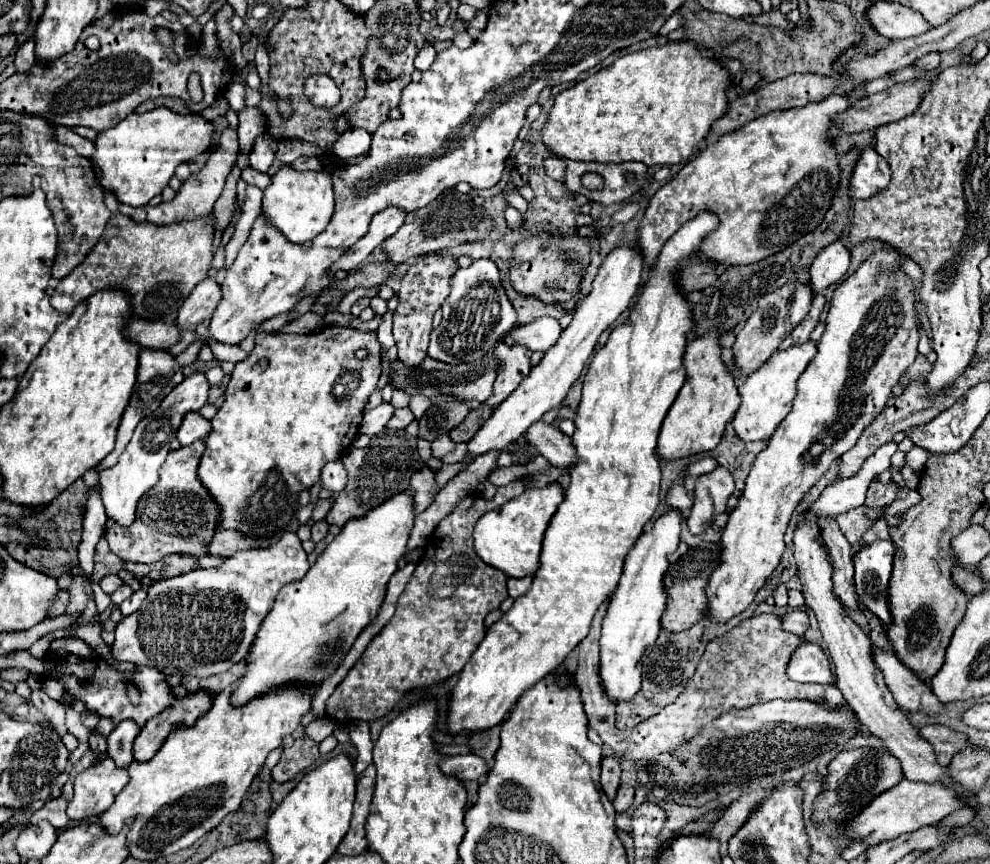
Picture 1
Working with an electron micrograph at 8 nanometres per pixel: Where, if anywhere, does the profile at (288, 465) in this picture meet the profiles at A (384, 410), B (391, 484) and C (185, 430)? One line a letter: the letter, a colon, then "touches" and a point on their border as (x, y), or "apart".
A: touches (360, 423)
B: touches (345, 452)
C: touches (210, 429)

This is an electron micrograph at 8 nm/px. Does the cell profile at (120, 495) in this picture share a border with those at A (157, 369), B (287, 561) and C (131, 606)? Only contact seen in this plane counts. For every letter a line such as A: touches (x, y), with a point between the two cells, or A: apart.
A: touches (139, 422)
B: apart
C: apart

